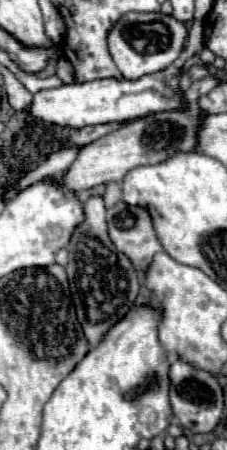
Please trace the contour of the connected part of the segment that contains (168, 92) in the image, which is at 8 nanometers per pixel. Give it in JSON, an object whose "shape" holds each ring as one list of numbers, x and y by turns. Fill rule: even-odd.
{"shape":[[194,20,188,32,187,42,177,61,165,71,141,77,137,81,99,79,91,83,73,83,55,89,41,89,33,93,29,113,45,123,57,123,63,127,81,129,87,125,99,125,109,121,131,121,145,117,149,113,179,109,183,105,183,93,179,91,179,69,183,67,185,59,196,55,197,51,198,55,203,51,203,21]]}

